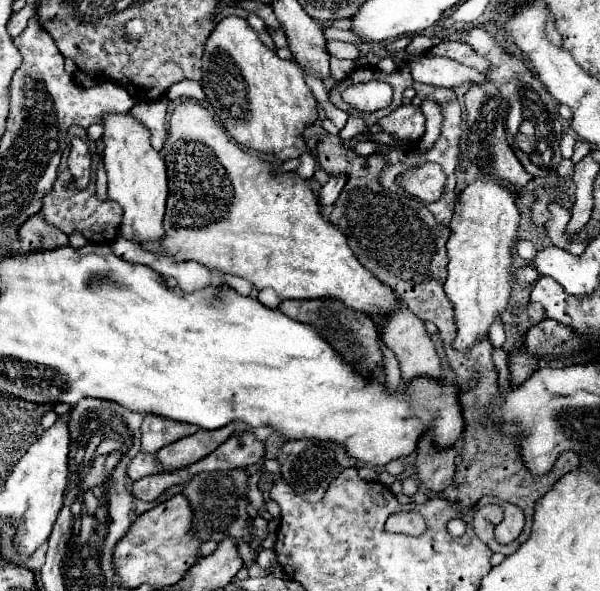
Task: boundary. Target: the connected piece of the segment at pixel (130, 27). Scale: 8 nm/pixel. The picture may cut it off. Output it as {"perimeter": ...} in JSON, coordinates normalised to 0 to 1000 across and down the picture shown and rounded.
{"perimeter":[[[232,30],[217,34],[208,42],[208,52],[213,59],[213,63],[218,64],[218,68],[222,64],[225,64],[225,66],[232,64],[232,63],[238,61],[238,58],[242,58],[240,37]]]}

